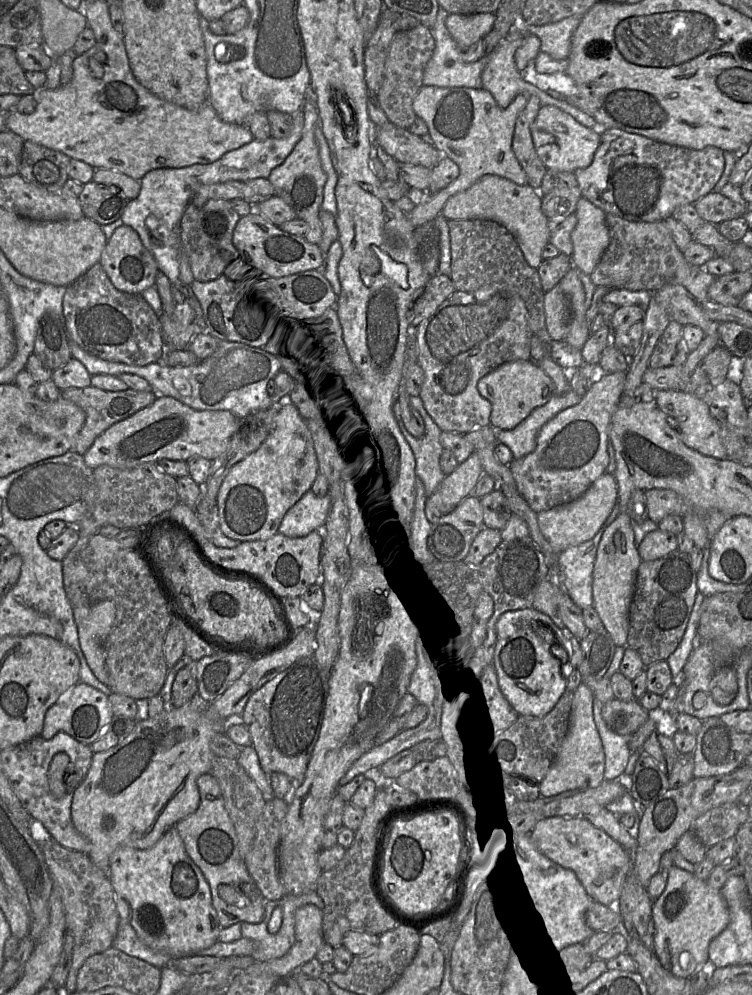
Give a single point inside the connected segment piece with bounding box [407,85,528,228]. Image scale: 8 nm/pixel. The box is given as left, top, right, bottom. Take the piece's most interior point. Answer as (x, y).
(467, 125)

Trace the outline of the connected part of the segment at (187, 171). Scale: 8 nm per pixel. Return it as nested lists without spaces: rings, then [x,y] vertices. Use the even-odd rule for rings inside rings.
[[[298,110],[290,115],[293,119],[293,126],[290,134],[284,138],[277,139],[271,136],[263,141],[253,139],[247,144],[225,153],[220,159],[212,163],[193,164],[181,168],[157,168],[147,172],[142,179],[139,180],[141,184],[139,195],[135,199],[128,201],[120,219],[124,225],[132,227],[139,234],[144,247],[155,257],[159,271],[167,276],[172,285],[182,285],[179,278],[180,220],[194,194],[203,185],[221,183],[229,180],[246,182],[255,178],[268,178],[270,172],[285,161],[295,145],[301,139],[304,125],[303,110]],[[149,216],[153,216],[158,221],[158,228],[154,231],[151,231],[146,226],[146,219]]]

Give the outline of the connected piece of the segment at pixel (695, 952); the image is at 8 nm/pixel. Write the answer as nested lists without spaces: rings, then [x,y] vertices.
[[[672,866],[666,887],[658,899],[652,902],[654,922],[654,954],[664,969],[679,978],[690,978],[709,960],[709,945],[729,924],[727,903],[720,890],[713,889],[707,881],[700,880],[694,873]]]

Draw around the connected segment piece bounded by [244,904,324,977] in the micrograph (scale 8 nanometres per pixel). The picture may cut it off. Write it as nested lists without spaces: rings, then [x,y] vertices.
[[[313,904],[300,906],[295,913],[295,941],[280,958],[258,961],[244,969],[252,974],[271,974],[286,977],[313,959],[324,943],[322,933],[323,910]]]

